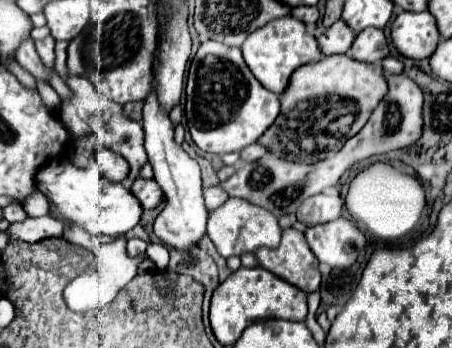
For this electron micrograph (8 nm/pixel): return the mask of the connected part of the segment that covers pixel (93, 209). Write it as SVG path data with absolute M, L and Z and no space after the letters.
M52 161L44 165L44 169L40 169L40 173L36 175L36 187L60 209L64 217L78 223L96 237L124 235L142 219L142 205L124 183L104 181L100 173L88 173L86 169L78 169L70 161Z

